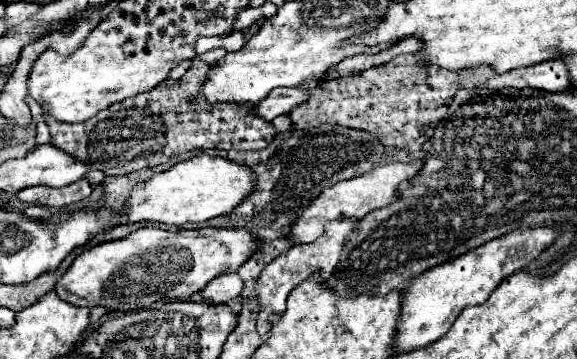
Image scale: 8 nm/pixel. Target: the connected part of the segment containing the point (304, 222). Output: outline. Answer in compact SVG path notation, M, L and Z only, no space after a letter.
M415 159L415 161L409 161L409 163L401 163L401 161L383 163L375 169L371 169L367 175L359 175L355 179L349 179L349 181L337 183L333 187L327 187L327 191L323 191L323 195L319 195L317 199L313 199L311 205L299 215L297 223L291 229L291 239L295 243L311 243L319 235L323 235L325 223L331 221L331 219L351 219L351 217L363 219L369 211L399 201L399 193L397 193L399 185L403 181L409 181L409 179L417 177L423 163L425 163L423 159L419 159L419 161Z

